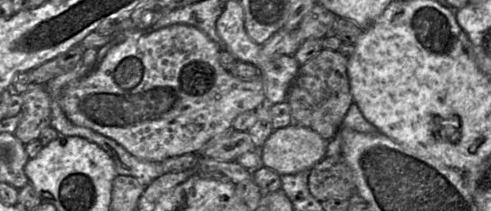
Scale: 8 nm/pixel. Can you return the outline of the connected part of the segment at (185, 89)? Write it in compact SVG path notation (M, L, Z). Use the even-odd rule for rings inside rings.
M186 24L129 37L111 48L95 70L69 82L62 90L60 106L75 125L113 139L137 158L161 162L174 156L198 153L210 139L232 128L239 114L266 103L262 77L240 79L234 76L220 64L221 50L203 31Z

